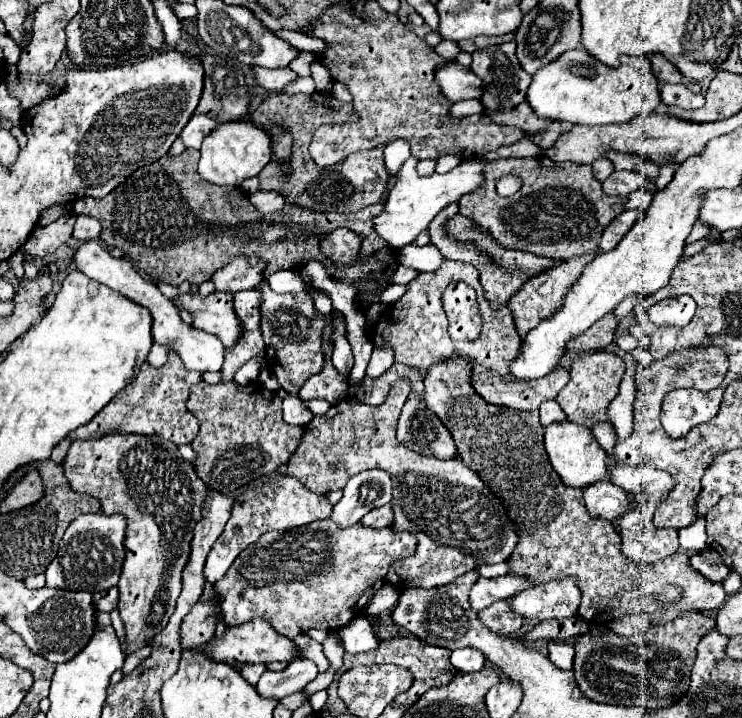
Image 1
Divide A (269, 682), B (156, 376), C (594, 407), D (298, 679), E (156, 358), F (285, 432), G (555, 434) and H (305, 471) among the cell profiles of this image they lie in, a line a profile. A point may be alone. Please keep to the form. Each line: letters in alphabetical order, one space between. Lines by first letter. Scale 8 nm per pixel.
A D
B
C
E
F
G
H

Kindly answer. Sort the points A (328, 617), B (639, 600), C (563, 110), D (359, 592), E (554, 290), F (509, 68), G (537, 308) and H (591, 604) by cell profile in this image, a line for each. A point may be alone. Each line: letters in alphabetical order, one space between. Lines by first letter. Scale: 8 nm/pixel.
A D
B H
C
E G
F

